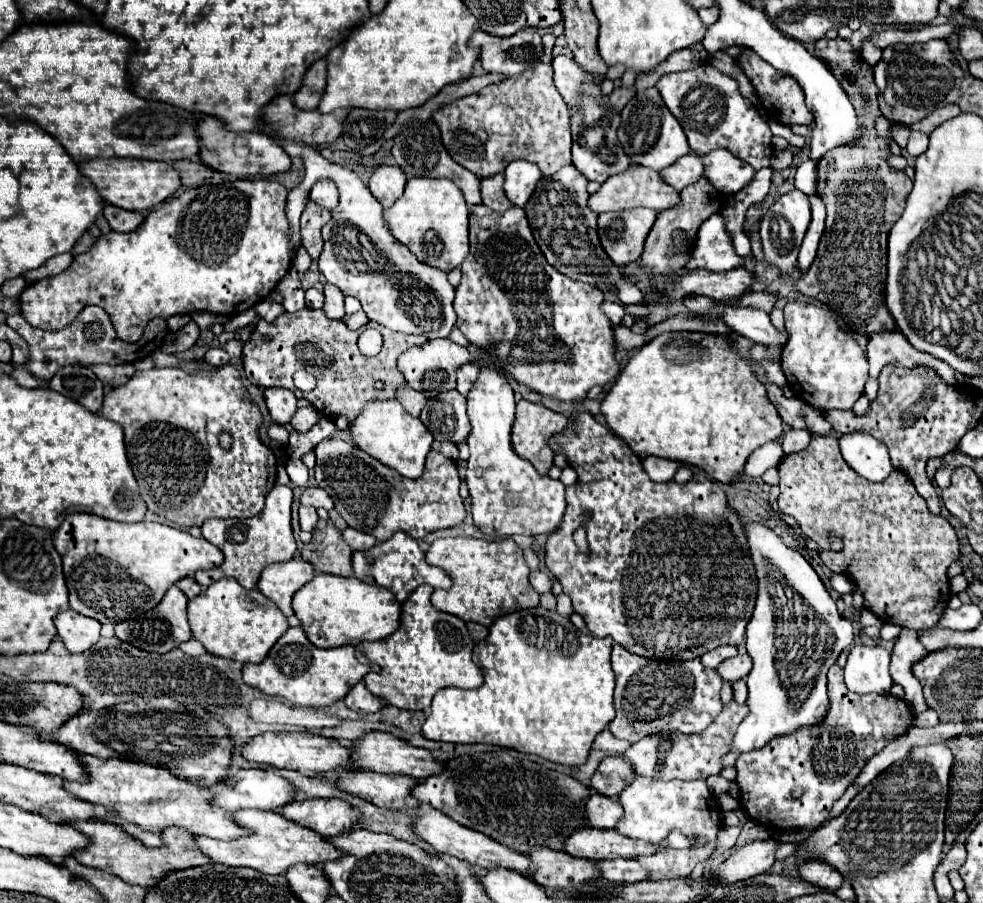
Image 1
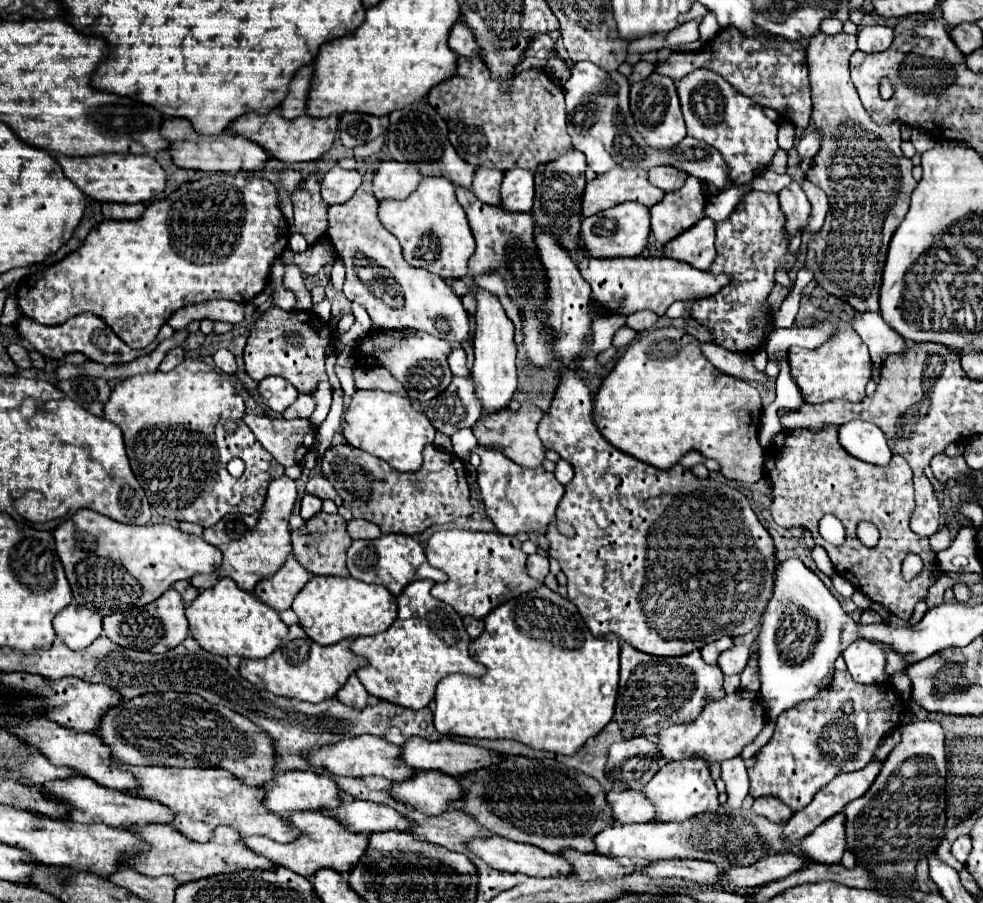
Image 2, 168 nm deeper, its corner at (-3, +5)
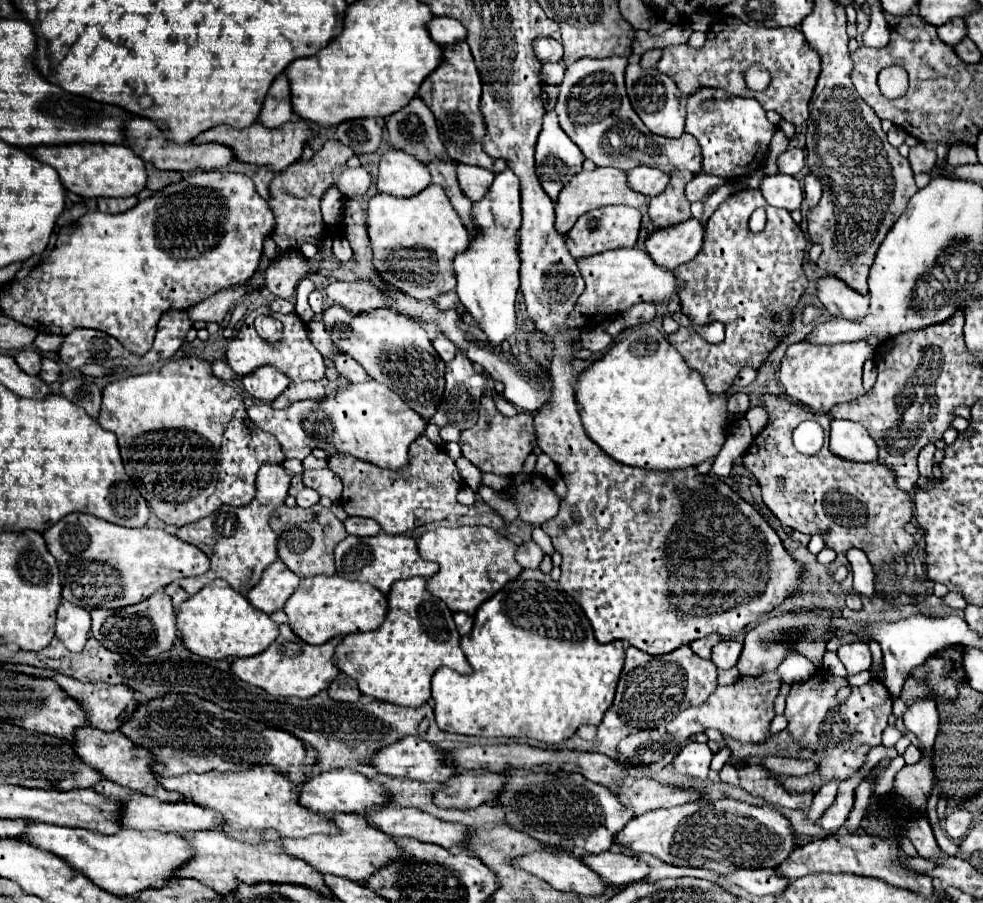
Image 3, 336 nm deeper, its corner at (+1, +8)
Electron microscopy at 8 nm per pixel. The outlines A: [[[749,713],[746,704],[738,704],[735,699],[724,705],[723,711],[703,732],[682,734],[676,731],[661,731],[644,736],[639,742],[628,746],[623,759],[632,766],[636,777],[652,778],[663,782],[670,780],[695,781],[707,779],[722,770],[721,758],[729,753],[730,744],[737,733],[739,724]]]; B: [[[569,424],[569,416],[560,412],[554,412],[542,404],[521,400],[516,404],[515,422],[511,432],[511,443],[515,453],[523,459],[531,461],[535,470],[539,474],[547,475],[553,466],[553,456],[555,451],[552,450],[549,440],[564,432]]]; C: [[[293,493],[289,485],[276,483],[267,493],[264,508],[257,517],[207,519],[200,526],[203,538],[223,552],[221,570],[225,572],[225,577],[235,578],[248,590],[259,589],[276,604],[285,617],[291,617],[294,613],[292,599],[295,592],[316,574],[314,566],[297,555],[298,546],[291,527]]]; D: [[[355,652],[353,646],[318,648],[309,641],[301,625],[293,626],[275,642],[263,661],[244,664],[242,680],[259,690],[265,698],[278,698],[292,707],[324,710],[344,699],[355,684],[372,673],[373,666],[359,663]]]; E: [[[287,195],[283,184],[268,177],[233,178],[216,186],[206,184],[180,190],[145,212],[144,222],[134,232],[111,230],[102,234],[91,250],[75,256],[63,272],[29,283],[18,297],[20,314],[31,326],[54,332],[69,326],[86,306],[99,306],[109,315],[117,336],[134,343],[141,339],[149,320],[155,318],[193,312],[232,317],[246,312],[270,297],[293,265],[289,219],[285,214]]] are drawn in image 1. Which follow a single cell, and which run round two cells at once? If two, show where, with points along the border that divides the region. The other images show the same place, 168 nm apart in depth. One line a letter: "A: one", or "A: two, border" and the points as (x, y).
A: one
B: one
C: two, border (296, 555), (286, 561), (270, 563), (260, 573), (255, 585), (256, 587)
D: one
E: one

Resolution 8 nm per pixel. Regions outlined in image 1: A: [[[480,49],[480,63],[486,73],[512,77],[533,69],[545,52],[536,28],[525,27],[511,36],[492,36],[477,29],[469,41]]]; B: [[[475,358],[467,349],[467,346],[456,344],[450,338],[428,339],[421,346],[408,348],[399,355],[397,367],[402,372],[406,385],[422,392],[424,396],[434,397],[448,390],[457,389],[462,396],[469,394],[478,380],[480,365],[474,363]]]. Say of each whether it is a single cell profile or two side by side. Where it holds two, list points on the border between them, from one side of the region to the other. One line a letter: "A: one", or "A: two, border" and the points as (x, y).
A: one
B: two, border (473, 363), (464, 363), (455, 372), (456, 388)

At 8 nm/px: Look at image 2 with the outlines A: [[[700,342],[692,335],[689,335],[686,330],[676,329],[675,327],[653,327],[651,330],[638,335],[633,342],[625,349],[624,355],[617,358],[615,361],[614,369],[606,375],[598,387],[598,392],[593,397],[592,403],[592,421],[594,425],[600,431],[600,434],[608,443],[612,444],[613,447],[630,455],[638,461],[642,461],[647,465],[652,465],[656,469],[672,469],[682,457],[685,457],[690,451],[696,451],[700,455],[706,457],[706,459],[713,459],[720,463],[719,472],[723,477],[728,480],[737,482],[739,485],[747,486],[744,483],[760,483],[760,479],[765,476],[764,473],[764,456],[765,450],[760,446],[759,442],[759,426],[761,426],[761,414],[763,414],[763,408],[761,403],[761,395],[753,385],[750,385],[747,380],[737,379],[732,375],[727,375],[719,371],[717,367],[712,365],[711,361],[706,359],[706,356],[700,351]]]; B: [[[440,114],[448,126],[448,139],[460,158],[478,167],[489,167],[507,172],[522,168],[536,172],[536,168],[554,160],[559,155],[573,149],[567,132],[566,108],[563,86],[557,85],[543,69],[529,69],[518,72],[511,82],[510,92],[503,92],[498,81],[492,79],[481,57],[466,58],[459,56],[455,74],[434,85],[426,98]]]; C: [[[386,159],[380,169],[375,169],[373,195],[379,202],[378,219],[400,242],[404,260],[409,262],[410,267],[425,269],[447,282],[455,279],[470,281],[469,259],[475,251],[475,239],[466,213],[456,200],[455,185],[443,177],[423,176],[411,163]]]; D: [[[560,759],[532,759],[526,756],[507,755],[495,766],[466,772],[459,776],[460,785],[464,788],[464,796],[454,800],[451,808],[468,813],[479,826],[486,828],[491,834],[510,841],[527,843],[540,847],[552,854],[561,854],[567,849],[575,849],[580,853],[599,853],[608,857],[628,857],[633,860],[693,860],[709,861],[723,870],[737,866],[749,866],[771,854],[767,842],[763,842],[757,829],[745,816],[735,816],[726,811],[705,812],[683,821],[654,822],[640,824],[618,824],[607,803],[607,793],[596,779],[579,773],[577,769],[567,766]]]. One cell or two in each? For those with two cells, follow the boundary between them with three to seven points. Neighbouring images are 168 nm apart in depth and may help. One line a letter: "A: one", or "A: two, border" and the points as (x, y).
A: one
B: one
C: two, border (423, 176), (417, 187), (406, 198), (382, 198), (378, 201)
D: two, border (615, 824), (603, 828), (593, 838), (596, 851)

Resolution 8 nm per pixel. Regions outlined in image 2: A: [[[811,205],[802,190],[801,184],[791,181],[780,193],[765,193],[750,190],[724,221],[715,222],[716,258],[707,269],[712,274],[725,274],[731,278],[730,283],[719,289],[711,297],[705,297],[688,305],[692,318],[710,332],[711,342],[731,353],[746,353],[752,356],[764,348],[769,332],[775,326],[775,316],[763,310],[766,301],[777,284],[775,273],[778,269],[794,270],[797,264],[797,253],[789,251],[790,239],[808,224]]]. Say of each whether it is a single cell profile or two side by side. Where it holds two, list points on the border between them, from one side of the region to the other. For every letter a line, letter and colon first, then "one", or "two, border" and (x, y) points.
A: two, border (777, 194), (778, 204), (786, 219), (785, 230), (786, 236), (789, 239)

